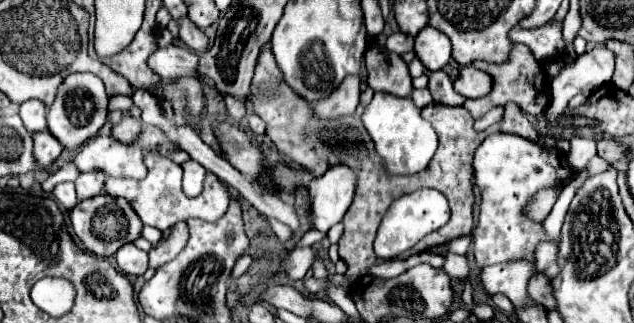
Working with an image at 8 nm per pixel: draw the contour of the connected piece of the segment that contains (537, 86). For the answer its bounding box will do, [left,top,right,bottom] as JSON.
[463,44,549,120]

